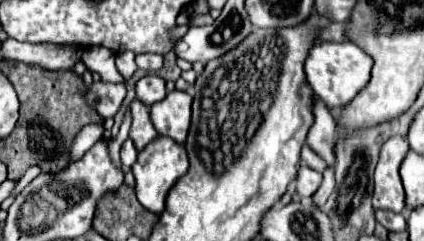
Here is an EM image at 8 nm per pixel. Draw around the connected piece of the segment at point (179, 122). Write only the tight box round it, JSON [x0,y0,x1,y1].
[150,89,192,143]

